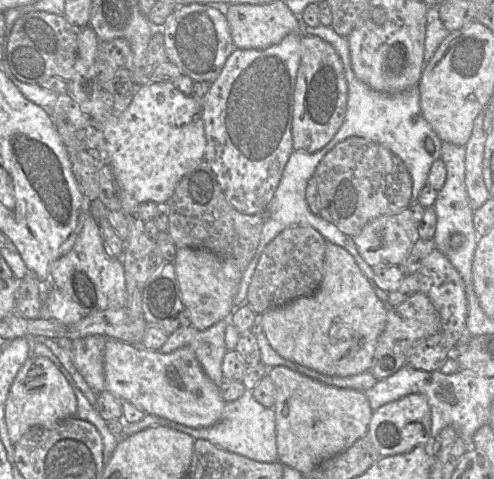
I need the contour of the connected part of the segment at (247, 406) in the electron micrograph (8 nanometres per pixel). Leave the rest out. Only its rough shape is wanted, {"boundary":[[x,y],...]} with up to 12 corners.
{"boundary":[[252,390],[191,428],[146,414],[127,437],[168,426],[259,462],[278,460],[275,411]]}

